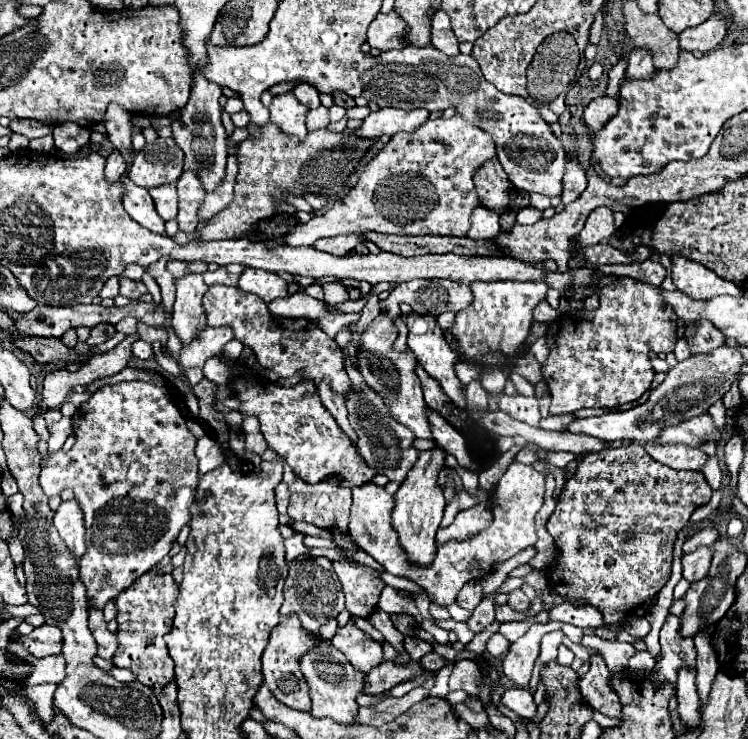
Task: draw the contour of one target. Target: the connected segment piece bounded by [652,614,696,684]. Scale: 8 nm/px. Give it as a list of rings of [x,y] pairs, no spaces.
[[[668,614],[662,630],[660,630],[660,644],[662,644],[662,660],[652,670],[652,680],[656,684],[668,680],[676,684],[676,674],[682,666],[696,666],[696,648],[692,638],[680,634],[680,618]]]

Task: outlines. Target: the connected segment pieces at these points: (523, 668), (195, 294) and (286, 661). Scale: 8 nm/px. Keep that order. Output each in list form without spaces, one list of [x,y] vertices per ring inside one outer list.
[[[549,621],[541,624],[536,622],[528,628],[528,632],[516,640],[514,644],[510,644],[508,654],[502,660],[502,672],[518,686],[518,688],[528,688],[530,676],[532,676],[532,668],[534,662],[538,658],[538,648],[544,634],[561,630],[575,644],[579,644],[584,632],[571,624],[560,624],[557,621]]]
[[[188,274],[176,280],[172,326],[182,344],[190,344],[206,326],[206,316],[202,308],[202,296],[206,290],[208,286],[204,284],[202,274]]]
[[[282,618],[282,622],[270,634],[270,644],[262,654],[262,676],[264,676],[264,684],[276,696],[276,700],[286,704],[288,708],[304,710],[304,712],[310,710],[308,684],[304,684],[304,676],[300,674],[298,658],[300,654],[304,654],[304,650],[316,646],[316,642],[318,638],[314,638],[312,634],[304,634],[304,630],[300,630],[296,618]]]

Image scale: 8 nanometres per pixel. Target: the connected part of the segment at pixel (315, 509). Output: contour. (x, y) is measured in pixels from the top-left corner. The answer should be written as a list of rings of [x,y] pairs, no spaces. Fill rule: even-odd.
[[[300,478],[290,484],[290,506],[288,506],[288,516],[294,520],[304,520],[314,526],[328,526],[328,522],[336,522],[340,530],[348,528],[348,514],[350,514],[350,504],[352,504],[352,490],[346,490],[340,486],[338,478],[328,478],[318,484],[308,484]]]

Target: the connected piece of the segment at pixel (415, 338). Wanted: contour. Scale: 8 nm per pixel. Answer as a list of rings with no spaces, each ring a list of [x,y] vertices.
[[[412,312],[412,314],[408,314],[408,318],[406,318],[406,326],[408,326],[408,346],[410,346],[410,350],[414,352],[414,356],[418,358],[420,366],[422,366],[432,378],[436,378],[436,380],[440,382],[442,390],[448,394],[448,398],[450,398],[456,406],[464,408],[464,406],[466,406],[464,386],[460,384],[460,380],[458,380],[456,374],[454,374],[456,352],[454,352],[454,350],[450,348],[450,344],[446,342],[444,332],[442,332],[442,328],[440,328],[438,322],[436,322],[436,316],[434,316],[434,314],[424,314],[424,316],[420,316],[420,314]]]

